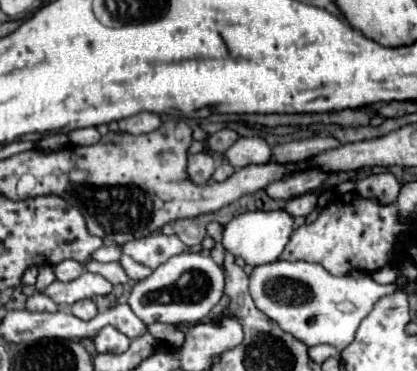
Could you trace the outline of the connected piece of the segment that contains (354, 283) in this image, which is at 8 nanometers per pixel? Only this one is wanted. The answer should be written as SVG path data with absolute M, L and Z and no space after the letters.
M276 260L256 266L250 276L250 294L254 304L278 326L296 336L308 348L314 344L332 344L344 350L352 340L364 316L382 298L398 290L396 284L380 286L370 274L334 276L324 266L314 262L284 262Z

